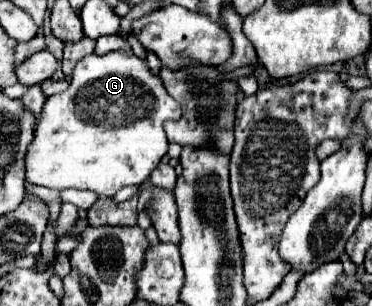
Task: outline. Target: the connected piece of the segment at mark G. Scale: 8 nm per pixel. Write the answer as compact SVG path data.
M119 50L105 56L89 54L75 66L69 88L49 96L43 106L35 138L25 156L27 180L55 190L93 190L101 198L113 196L123 186L141 186L167 154L167 136L163 130L165 120L179 118L181 108L165 92L161 78L149 70L143 58Z

